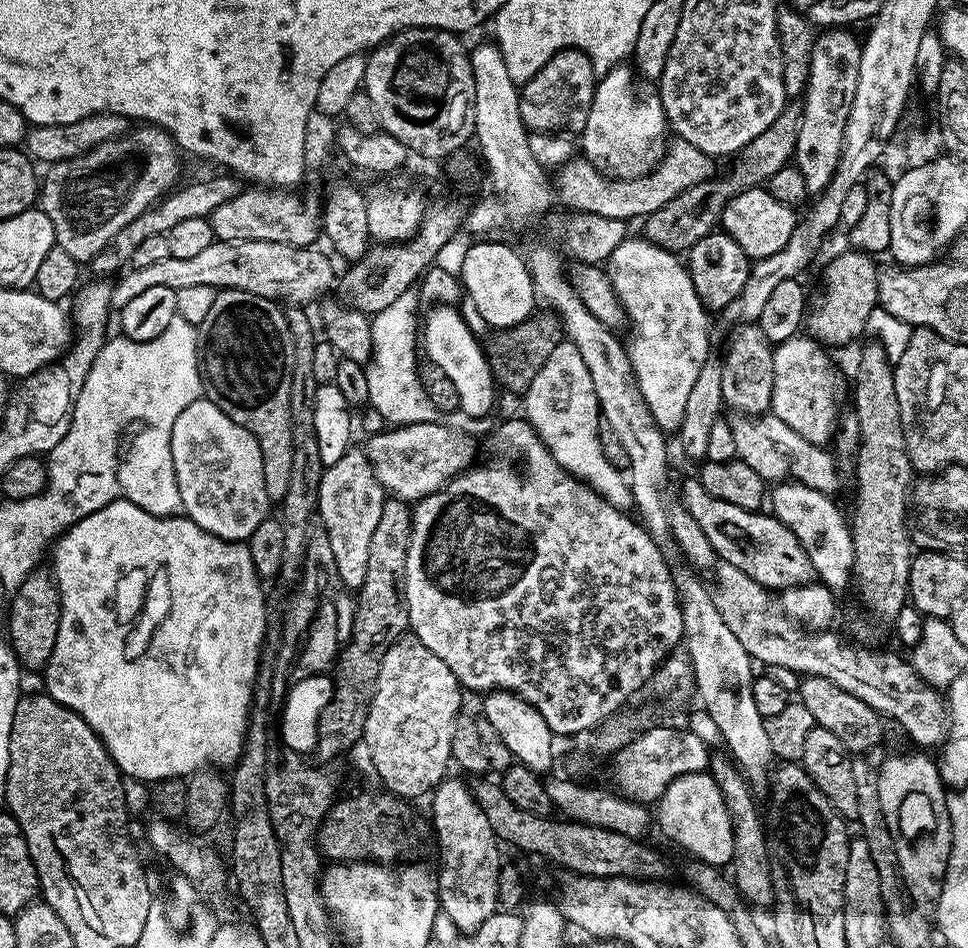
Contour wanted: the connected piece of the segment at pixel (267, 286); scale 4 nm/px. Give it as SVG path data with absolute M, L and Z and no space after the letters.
M213 239L212 244L206 248L206 250L202 250L195 258L174 258L171 256L170 258L162 258L162 262L154 262L151 266L142 266L141 268L132 268L131 270L125 271L123 275L119 277L120 281L115 281L112 284L112 302L111 307L113 309L119 310L126 307L130 302L134 302L134 298L138 298L138 294L146 294L146 290L154 290L154 286L166 286L167 288L182 288L186 286L212 286L217 290L222 288L233 288L234 290L246 290L250 294L258 294L259 296L266 297L267 300L274 300L277 302L285 302L289 305L299 305L304 306L307 305L307 300L312 300L315 296L323 297L325 293L324 291L331 289L334 284L334 276L332 280L332 264L327 260L326 257L323 256L322 253L319 252L319 247L309 246L307 248L295 248L294 246L290 246L289 244L282 244L280 242L246 242L245 240L218 240Z

